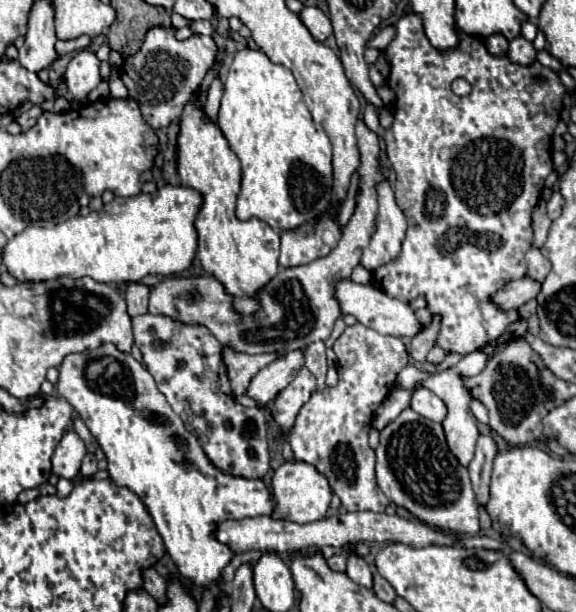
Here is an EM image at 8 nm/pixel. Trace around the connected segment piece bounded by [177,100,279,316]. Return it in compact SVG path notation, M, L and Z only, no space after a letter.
M193 100L185 106L179 130L179 164L177 172L181 184L195 188L203 194L203 206L197 214L195 228L199 232L197 256L203 270L215 276L227 294L233 298L233 310L241 316L249 316L261 310L257 292L269 284L279 270L279 234L263 220L239 220L235 216L235 198L241 188L241 164L229 148L219 126L209 122L201 108L193 106Z

